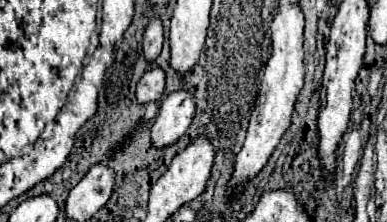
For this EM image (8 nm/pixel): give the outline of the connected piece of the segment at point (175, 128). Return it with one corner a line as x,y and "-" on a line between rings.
179,90
163,98
161,110
151,126
151,144
155,148
167,148
175,144
189,128
189,122
195,114
193,94
187,90

